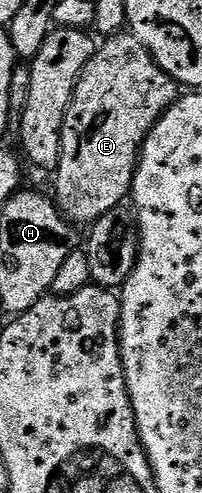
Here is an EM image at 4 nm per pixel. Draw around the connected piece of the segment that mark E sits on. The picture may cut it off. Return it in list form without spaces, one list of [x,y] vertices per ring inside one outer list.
[[[132,33],[111,35],[103,43],[106,44],[103,47],[101,44],[88,61],[68,105],[68,113],[62,126],[62,152],[57,172],[53,176],[53,198],[59,211],[74,225],[92,225],[97,219],[104,217],[104,213],[127,202],[134,186],[142,142],[180,94],[179,84],[174,82],[167,71],[160,69],[147,47]]]

